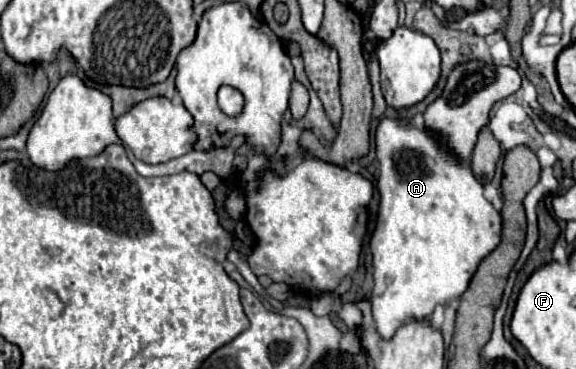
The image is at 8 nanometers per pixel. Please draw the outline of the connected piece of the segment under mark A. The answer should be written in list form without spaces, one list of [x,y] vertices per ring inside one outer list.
[[[382,117],[376,127],[376,161],[378,161],[378,219],[370,237],[374,289],[372,289],[372,315],[376,331],[390,339],[404,321],[430,317],[436,303],[448,303],[460,297],[478,263],[500,243],[502,215],[484,197],[482,183],[474,177],[472,165],[460,161],[444,143],[438,131],[428,127],[418,129],[410,119]]]

